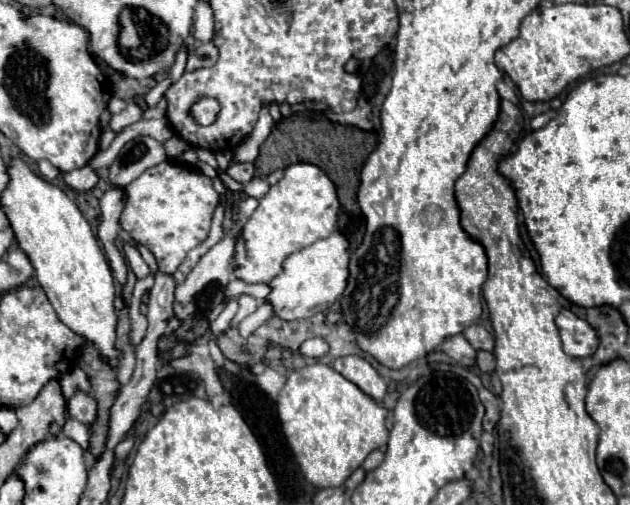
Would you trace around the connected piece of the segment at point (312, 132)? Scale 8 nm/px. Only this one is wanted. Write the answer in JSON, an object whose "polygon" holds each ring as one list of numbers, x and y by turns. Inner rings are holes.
{"polygon":[[326,116,320,122,314,122,312,118,300,118,300,122,294,122,292,118,290,122,288,118,276,124,270,136,266,138,266,142,260,146,260,156,254,162,254,166,258,168,256,176,268,176,274,170,284,170,286,166,296,162,310,162,320,166,330,176,330,180,336,184,336,190,338,190,338,198,342,204,340,230,352,242,358,242,362,238,362,228,360,228,362,212,358,208,356,192,360,186,362,164,366,162,368,154,376,148,376,142,378,142,376,132,366,132,356,126,344,126,344,124,328,120]]}

